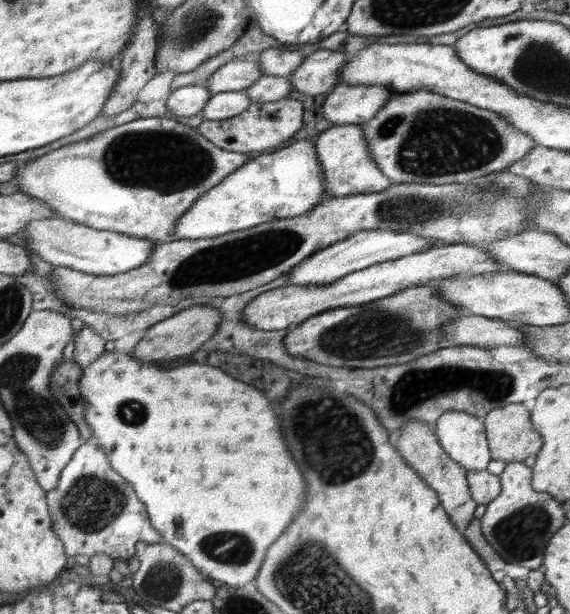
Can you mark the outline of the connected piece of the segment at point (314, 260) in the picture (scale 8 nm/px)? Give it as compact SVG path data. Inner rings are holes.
M386 228L354 232L346 240L338 240L338 242L314 252L296 264L289 271L286 285L302 285L304 287L306 285L312 285L312 287L330 285L330 283L335 283L338 279L345 278L346 275L350 275L354 271L362 271L370 265L394 261L394 259L400 259L404 255L412 255L412 253L422 253L422 251L428 251L432 247L440 247L443 244L446 243L436 238L424 237L410 232L392 231Z

